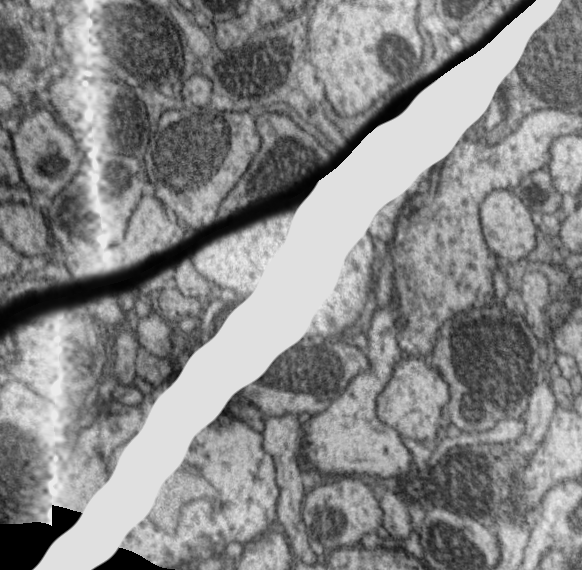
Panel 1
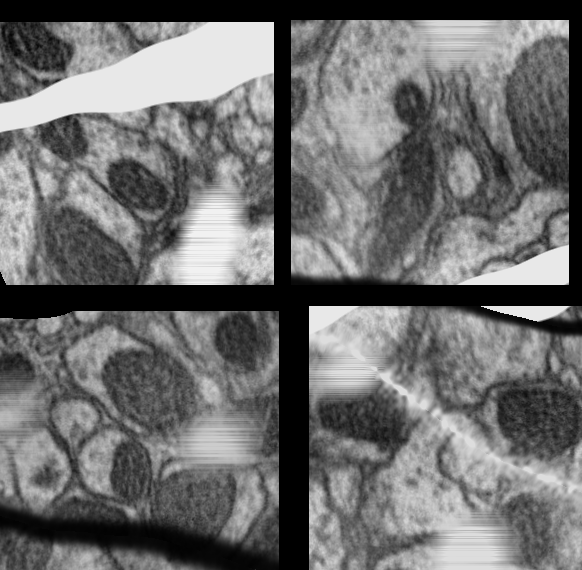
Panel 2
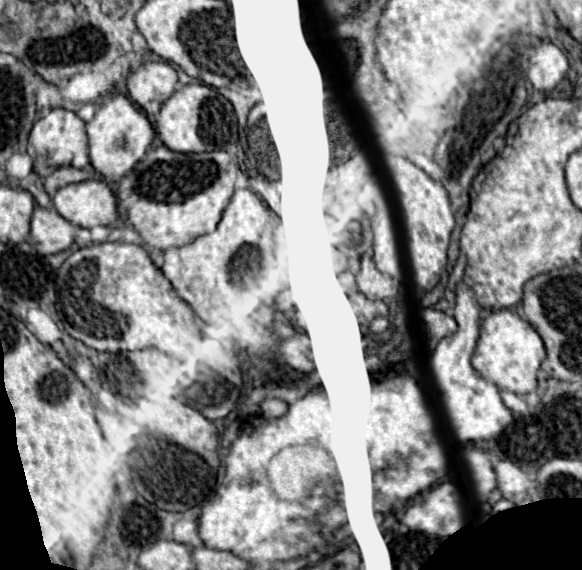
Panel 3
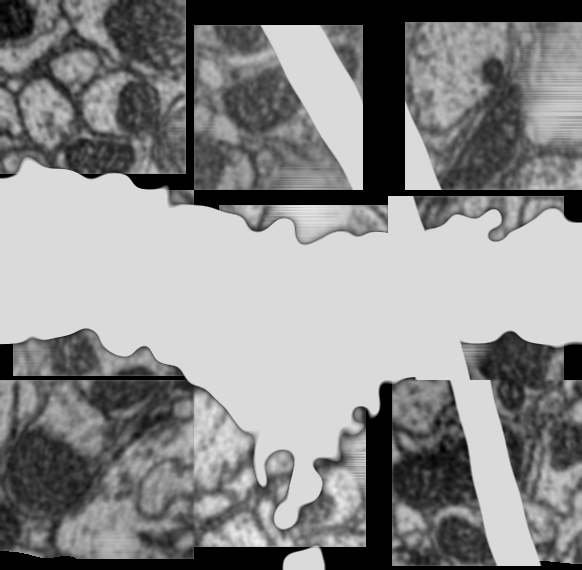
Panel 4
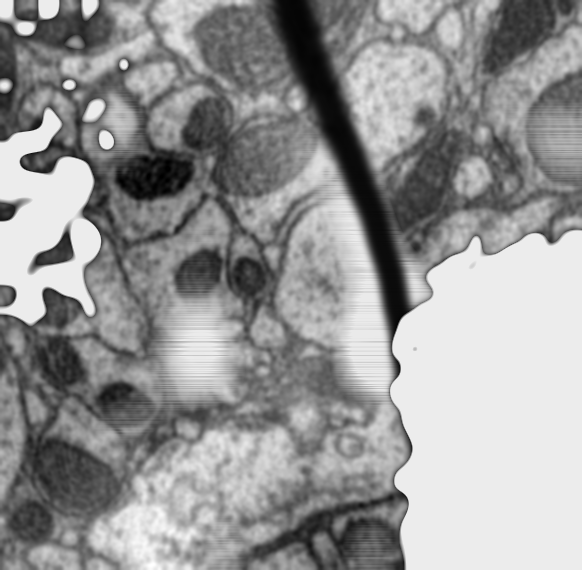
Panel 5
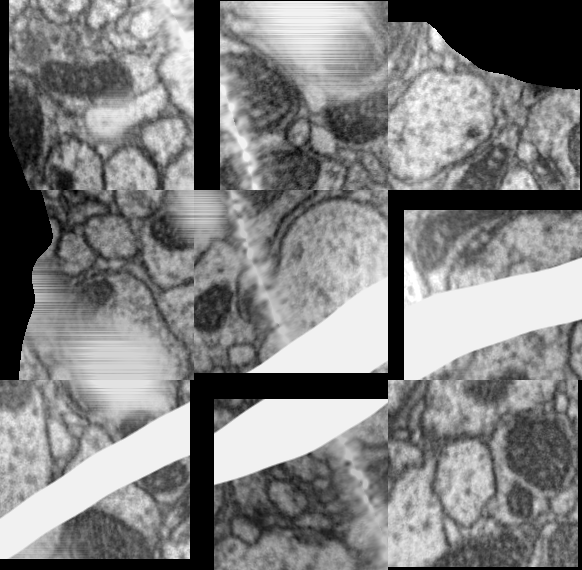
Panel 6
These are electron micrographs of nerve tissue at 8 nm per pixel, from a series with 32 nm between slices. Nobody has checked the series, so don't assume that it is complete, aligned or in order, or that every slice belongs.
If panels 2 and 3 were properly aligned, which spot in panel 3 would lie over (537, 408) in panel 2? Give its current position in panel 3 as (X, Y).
(576, 292)

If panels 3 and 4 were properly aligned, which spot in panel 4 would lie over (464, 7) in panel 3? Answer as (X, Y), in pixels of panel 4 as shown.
(485, 34)

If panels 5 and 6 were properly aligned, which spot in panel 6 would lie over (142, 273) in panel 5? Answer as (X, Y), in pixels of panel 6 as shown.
(177, 314)

